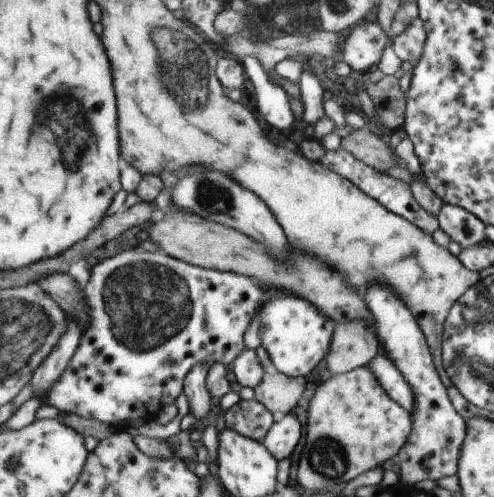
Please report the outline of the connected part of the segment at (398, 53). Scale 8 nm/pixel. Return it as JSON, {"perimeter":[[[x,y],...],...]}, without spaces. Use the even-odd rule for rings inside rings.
{"perimeter":[[[415,16],[414,21],[405,29],[398,30],[398,35],[392,42],[392,49],[395,56],[401,61],[419,60],[426,39],[425,31],[422,27],[422,22]]]}

